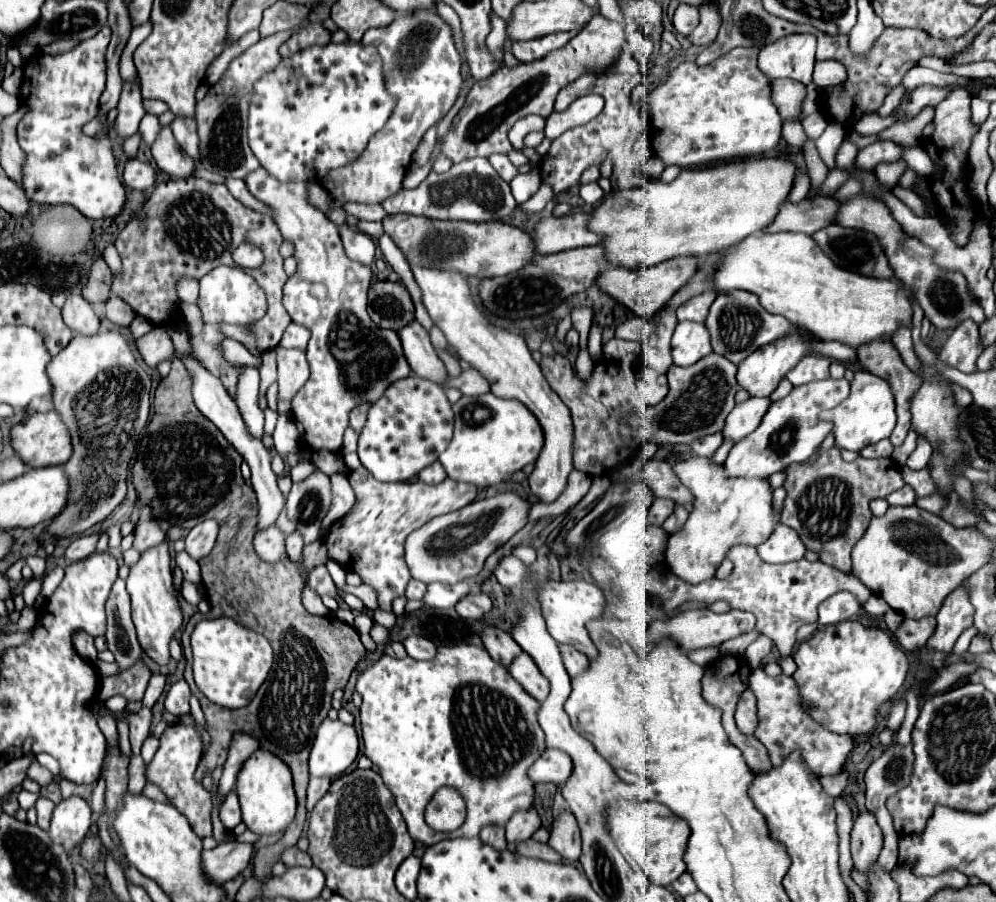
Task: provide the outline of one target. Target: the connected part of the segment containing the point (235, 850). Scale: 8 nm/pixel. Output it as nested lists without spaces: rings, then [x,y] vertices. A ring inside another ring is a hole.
[[[223,843],[211,851],[203,851],[203,869],[215,883],[225,883],[247,869],[253,855],[251,843]]]

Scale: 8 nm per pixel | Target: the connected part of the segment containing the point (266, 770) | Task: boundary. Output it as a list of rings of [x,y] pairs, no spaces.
[[[257,749],[239,769],[237,773],[237,783],[235,791],[241,803],[243,811],[243,823],[259,833],[259,835],[273,835],[273,833],[283,833],[287,825],[295,817],[295,791],[293,791],[293,777],[289,767],[277,759],[277,755],[269,755],[269,751]]]

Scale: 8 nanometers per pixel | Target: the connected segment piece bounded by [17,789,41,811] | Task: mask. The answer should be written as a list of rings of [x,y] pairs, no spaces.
[[[23,789],[23,791],[17,795],[17,801],[19,801],[19,807],[27,811],[29,807],[33,807],[33,805],[35,805],[35,801],[37,801],[39,797],[41,797],[41,793],[29,793],[29,791],[25,791],[25,789]]]

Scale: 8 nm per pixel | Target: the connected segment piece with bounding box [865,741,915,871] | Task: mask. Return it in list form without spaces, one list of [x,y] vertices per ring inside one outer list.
[[[893,741],[883,753],[879,759],[875,759],[869,769],[865,771],[865,785],[867,785],[867,809],[873,811],[877,815],[877,823],[879,827],[883,829],[883,835],[885,835],[885,843],[883,843],[883,849],[881,849],[881,855],[877,859],[877,863],[885,869],[885,871],[891,871],[895,865],[897,865],[897,839],[899,835],[895,833],[895,827],[893,827],[893,819],[889,815],[889,811],[885,809],[885,801],[895,795],[897,791],[901,791],[901,787],[907,787],[909,785],[909,779],[911,779],[911,773],[913,773],[913,745],[907,743],[907,745],[899,745],[897,741]]]

